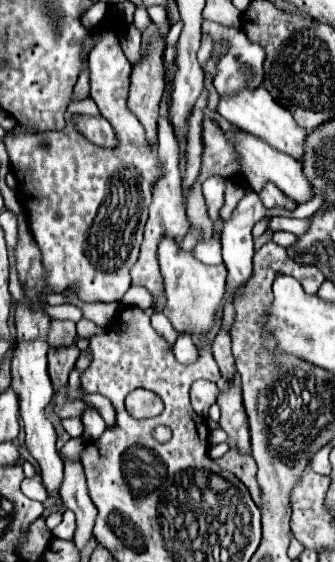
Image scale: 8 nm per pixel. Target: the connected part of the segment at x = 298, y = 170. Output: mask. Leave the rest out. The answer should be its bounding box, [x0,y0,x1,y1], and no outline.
[205,110,315,204]

